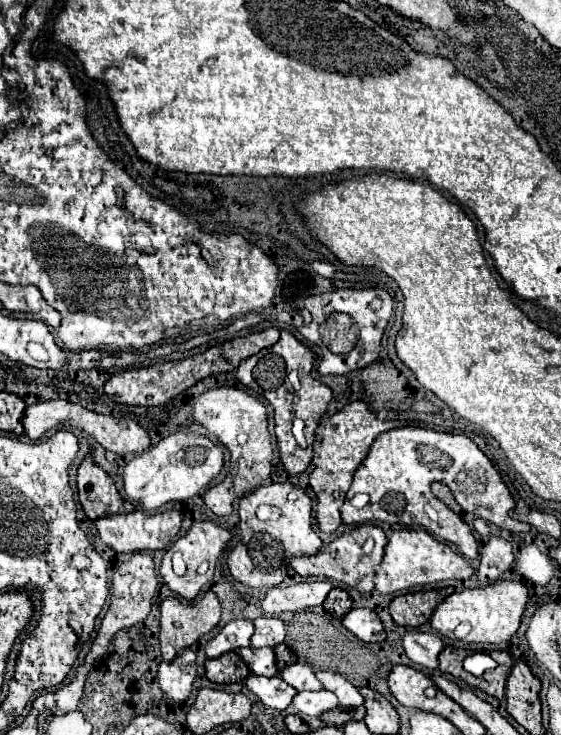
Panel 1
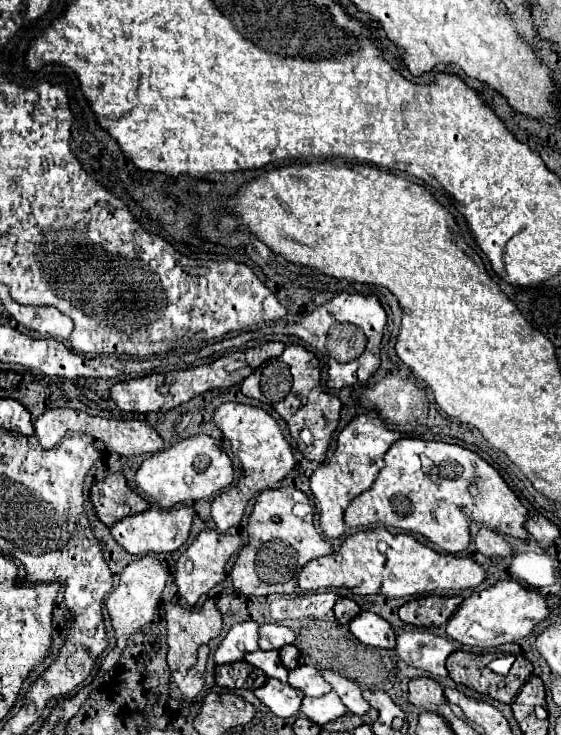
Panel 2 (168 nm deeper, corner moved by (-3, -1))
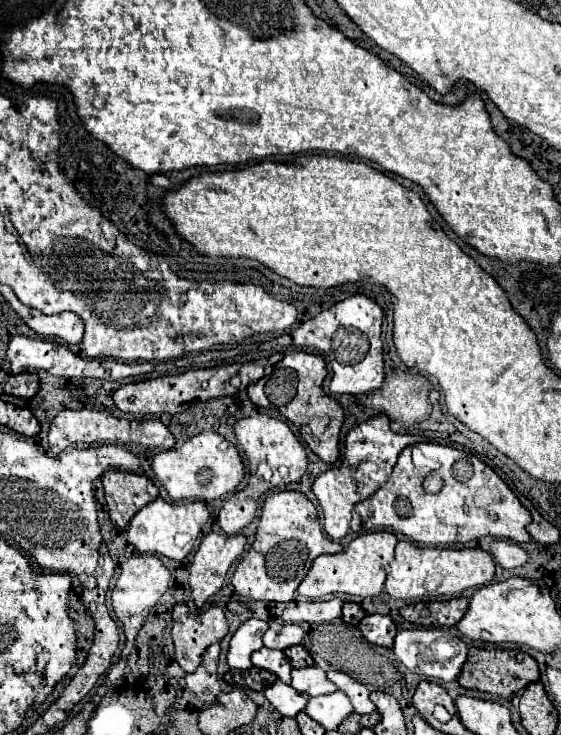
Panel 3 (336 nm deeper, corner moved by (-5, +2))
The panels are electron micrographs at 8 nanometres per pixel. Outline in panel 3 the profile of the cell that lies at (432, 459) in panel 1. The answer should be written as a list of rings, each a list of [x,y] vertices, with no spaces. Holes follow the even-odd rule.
[[[419,443],[427,457],[441,463],[437,475],[443,481],[441,491],[429,493],[423,489],[421,471],[411,463],[411,447],[405,447],[399,455],[385,485],[381,485],[371,497],[359,501],[353,507],[351,529],[357,533],[389,529],[407,535],[413,541],[427,545],[455,545],[469,543],[483,535],[507,537],[515,543],[529,541],[527,525],[531,523],[531,513],[521,505],[515,493],[503,483],[503,479],[487,467],[481,459],[435,443]]]

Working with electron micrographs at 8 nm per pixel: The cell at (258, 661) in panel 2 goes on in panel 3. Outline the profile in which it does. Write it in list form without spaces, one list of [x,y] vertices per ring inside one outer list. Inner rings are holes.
[[[263,647],[251,655],[251,661],[255,667],[277,675],[281,681],[285,681],[285,683],[291,681],[291,663],[283,651]]]

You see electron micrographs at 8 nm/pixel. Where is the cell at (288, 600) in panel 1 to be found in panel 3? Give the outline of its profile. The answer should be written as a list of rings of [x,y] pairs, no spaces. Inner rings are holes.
[[[333,597],[329,601],[307,601],[307,603],[295,603],[287,609],[283,609],[283,621],[309,621],[309,623],[329,623],[335,617],[341,615],[343,601]]]

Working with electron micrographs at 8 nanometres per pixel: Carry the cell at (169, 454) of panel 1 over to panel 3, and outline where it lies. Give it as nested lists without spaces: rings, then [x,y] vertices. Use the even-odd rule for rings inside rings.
[[[215,431],[199,433],[179,447],[161,451],[151,461],[151,471],[157,481],[167,489],[173,501],[213,501],[227,493],[233,493],[243,479],[243,463],[237,447]]]

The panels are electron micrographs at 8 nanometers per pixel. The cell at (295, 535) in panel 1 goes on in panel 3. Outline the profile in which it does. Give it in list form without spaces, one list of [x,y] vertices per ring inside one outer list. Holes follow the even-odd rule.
[[[279,491],[265,497],[255,543],[239,561],[231,583],[239,595],[255,601],[293,601],[313,559],[321,553],[339,553],[341,549],[343,547],[337,541],[321,531],[317,509],[303,493]]]

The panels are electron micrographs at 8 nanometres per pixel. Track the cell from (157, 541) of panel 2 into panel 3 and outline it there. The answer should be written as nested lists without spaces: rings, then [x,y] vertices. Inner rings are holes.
[[[155,499],[149,505],[145,505],[127,527],[127,539],[129,543],[141,551],[141,553],[159,553],[175,561],[183,561],[191,547],[193,547],[197,535],[201,533],[201,527],[209,519],[209,511],[205,503],[167,503],[163,499]]]

